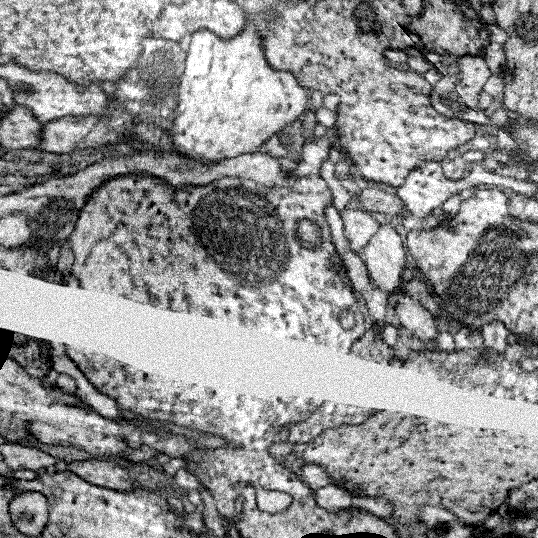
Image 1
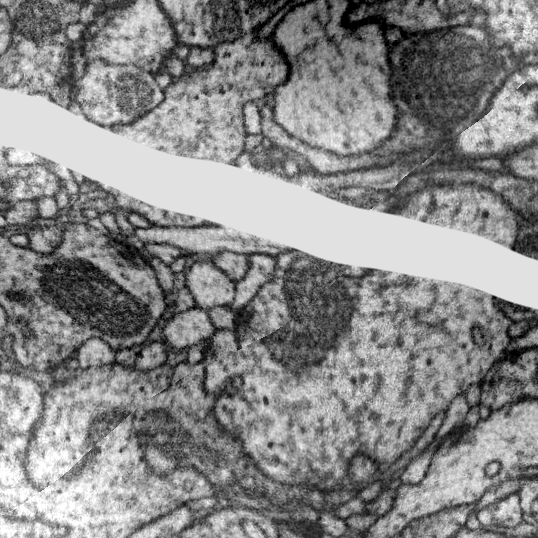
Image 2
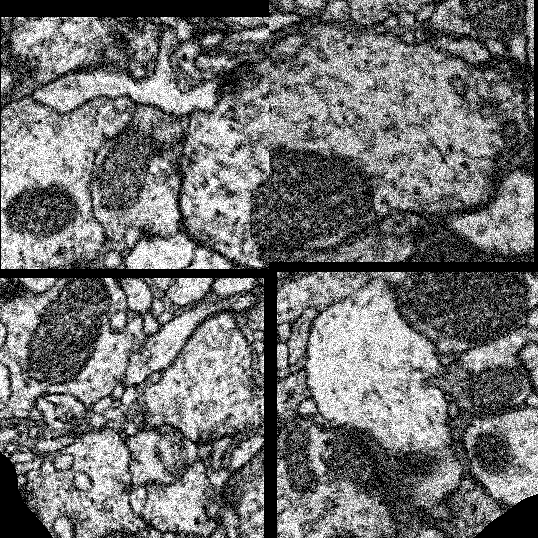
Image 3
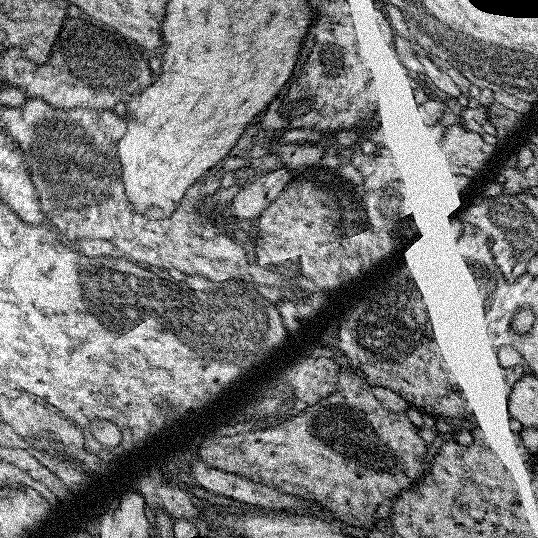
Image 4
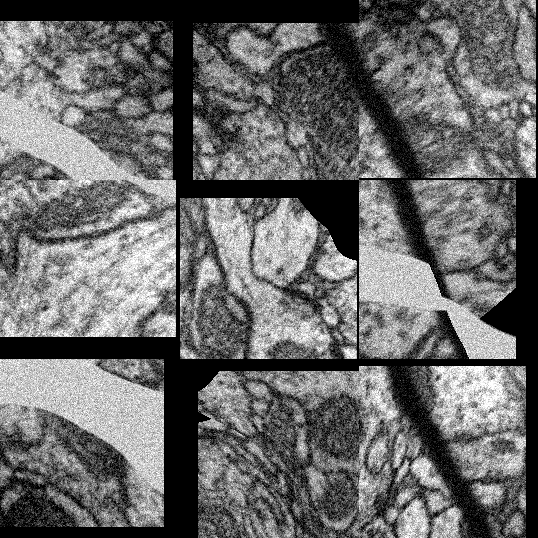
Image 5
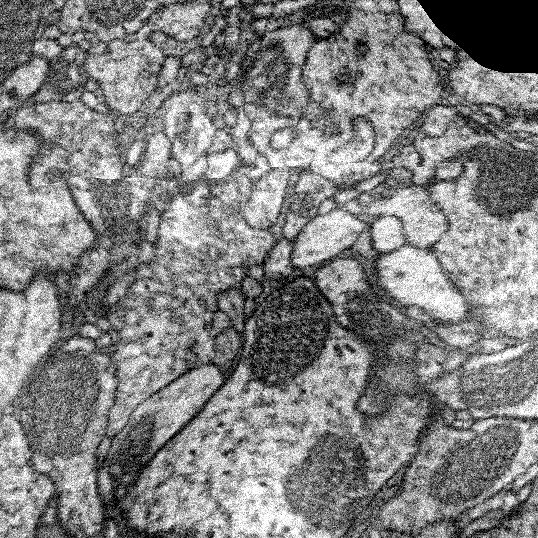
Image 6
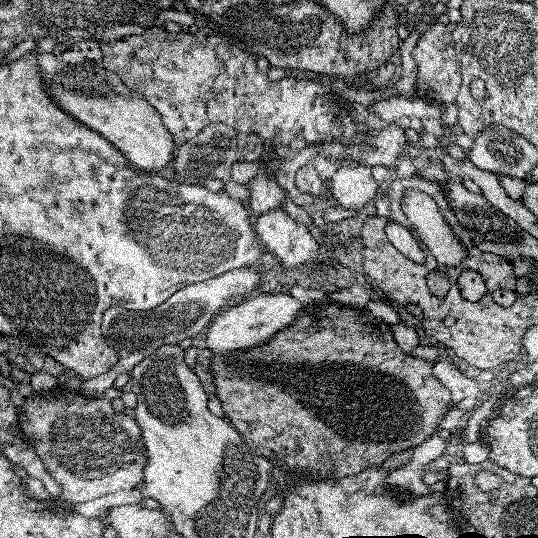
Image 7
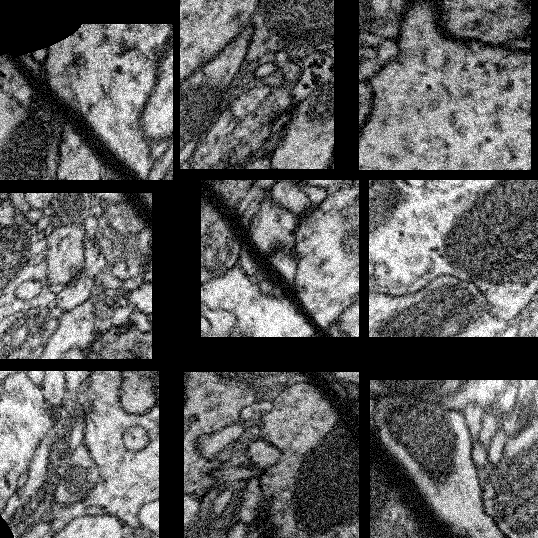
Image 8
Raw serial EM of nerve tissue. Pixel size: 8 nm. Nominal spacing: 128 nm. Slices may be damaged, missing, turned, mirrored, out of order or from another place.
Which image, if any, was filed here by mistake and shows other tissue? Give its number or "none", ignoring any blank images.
none

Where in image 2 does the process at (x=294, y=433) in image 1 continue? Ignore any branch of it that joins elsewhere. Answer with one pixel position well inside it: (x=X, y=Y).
(x=176, y=427)

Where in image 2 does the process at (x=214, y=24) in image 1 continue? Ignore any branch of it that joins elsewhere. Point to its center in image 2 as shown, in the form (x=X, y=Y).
(x=399, y=5)

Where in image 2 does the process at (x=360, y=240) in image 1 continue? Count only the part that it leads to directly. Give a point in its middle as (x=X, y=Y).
(x=233, y=264)

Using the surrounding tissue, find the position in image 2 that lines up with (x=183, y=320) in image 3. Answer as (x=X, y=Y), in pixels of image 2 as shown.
(x=186, y=247)

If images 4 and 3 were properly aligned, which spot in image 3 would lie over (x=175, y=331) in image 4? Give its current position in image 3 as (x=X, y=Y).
(x=319, y=162)

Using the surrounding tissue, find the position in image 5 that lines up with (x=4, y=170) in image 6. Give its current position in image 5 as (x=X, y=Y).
(x=42, y=251)

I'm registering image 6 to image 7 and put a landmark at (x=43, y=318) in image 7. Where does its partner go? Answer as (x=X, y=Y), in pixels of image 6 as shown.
(x=345, y=492)

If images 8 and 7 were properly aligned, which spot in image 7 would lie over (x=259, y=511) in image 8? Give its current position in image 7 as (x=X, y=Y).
(x=441, y=391)

